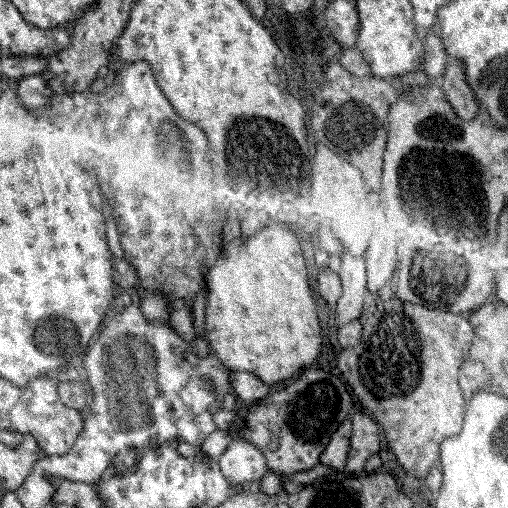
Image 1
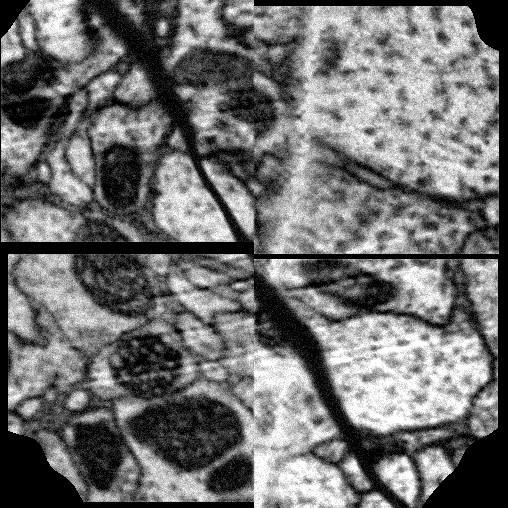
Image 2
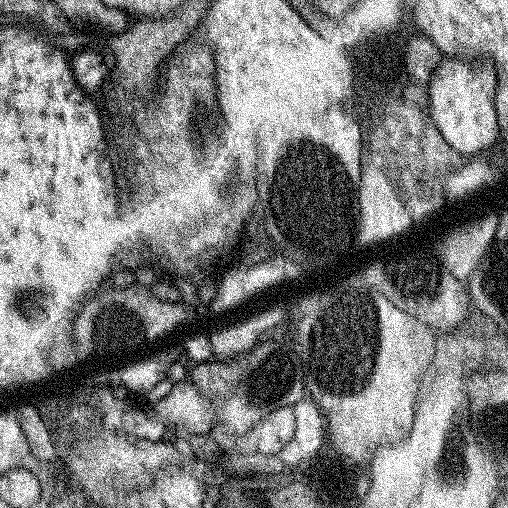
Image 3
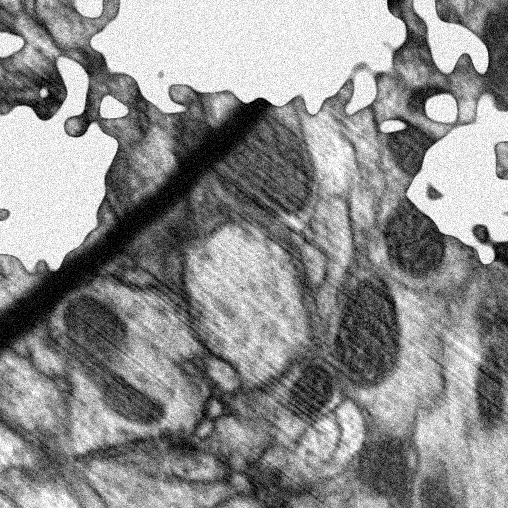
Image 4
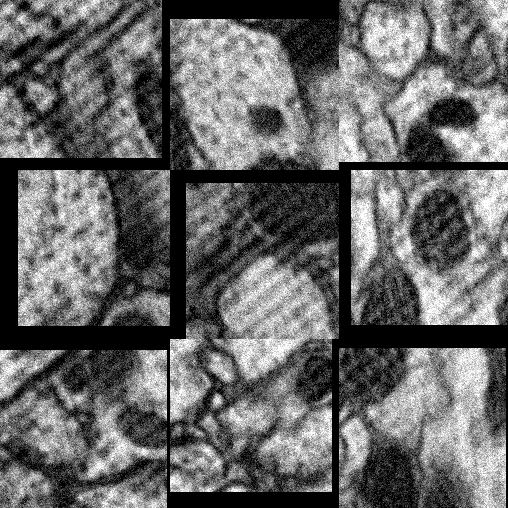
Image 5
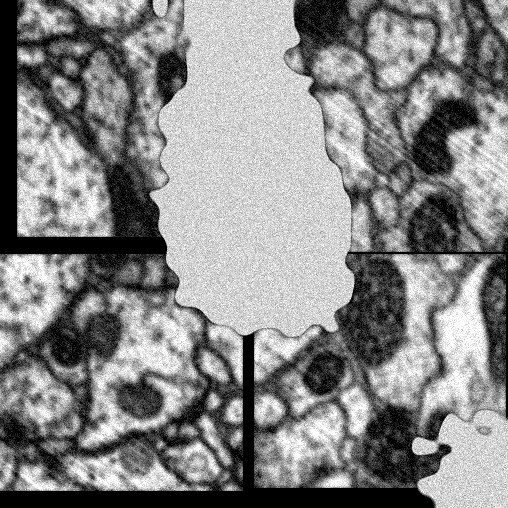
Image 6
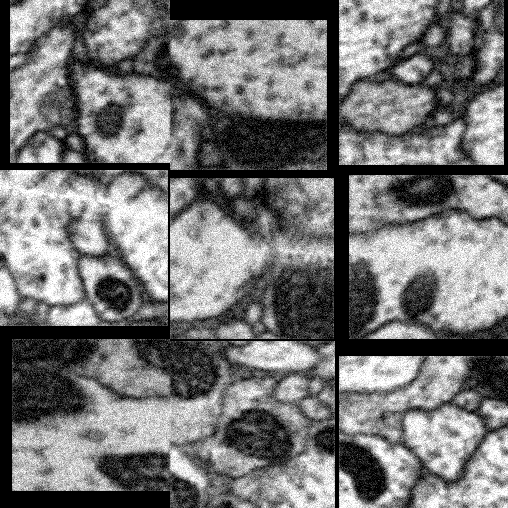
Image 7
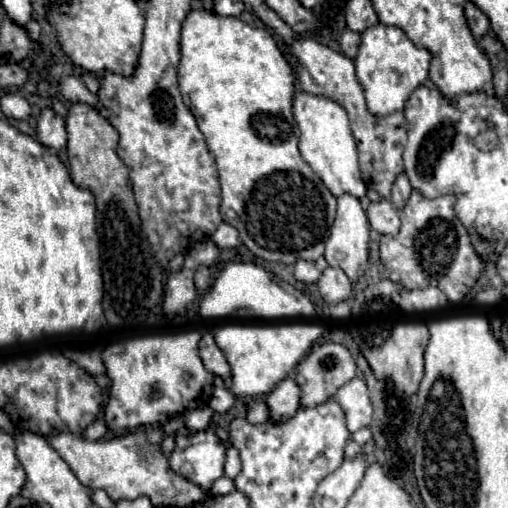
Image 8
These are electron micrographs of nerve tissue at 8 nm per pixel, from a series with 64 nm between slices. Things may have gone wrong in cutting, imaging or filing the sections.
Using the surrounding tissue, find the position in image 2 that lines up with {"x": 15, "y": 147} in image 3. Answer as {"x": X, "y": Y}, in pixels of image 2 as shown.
{"x": 460, "y": 111}

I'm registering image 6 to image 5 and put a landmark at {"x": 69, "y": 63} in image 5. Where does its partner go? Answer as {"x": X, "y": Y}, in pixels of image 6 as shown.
{"x": 93, "y": 58}

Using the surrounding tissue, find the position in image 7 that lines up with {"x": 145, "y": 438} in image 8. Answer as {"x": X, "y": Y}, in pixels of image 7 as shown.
{"x": 66, "y": 109}

